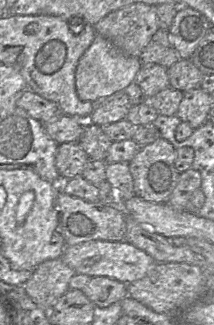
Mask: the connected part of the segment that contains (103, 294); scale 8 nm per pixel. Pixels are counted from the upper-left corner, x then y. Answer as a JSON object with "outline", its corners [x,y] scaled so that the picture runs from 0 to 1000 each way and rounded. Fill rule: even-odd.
{"outline":[[[425,852],[383,895],[444,942],[495,948],[598,911],[593,877],[505,852]]]}

